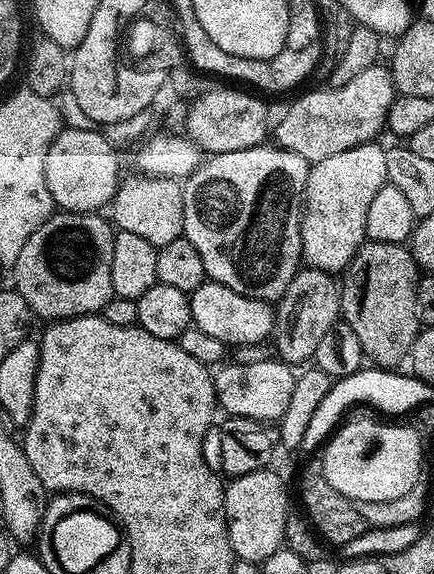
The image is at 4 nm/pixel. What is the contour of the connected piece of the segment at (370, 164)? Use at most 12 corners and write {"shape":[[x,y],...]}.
{"shape":[[373,140],[308,167],[300,256],[335,275],[387,183]]}

